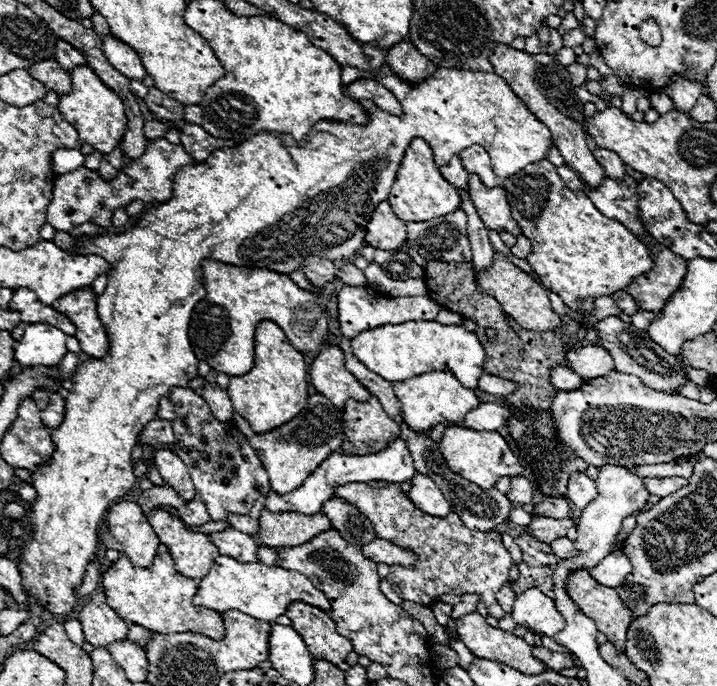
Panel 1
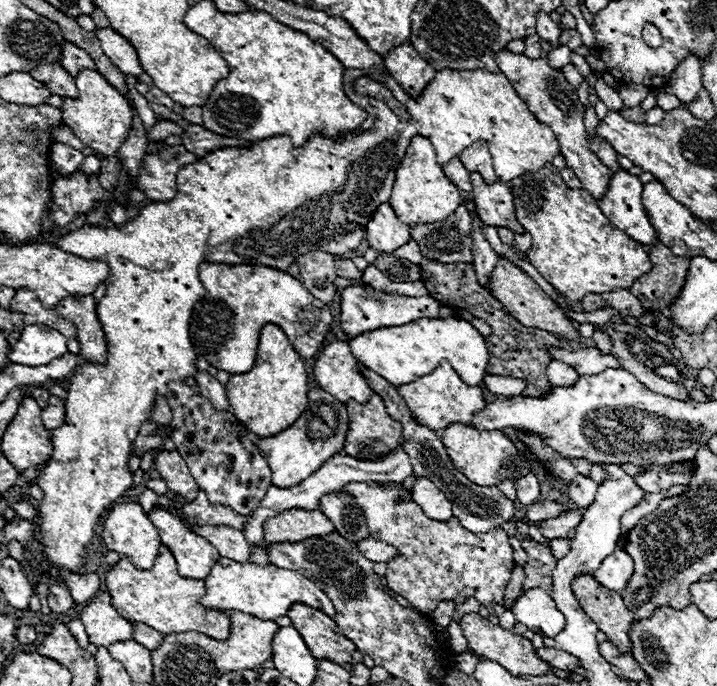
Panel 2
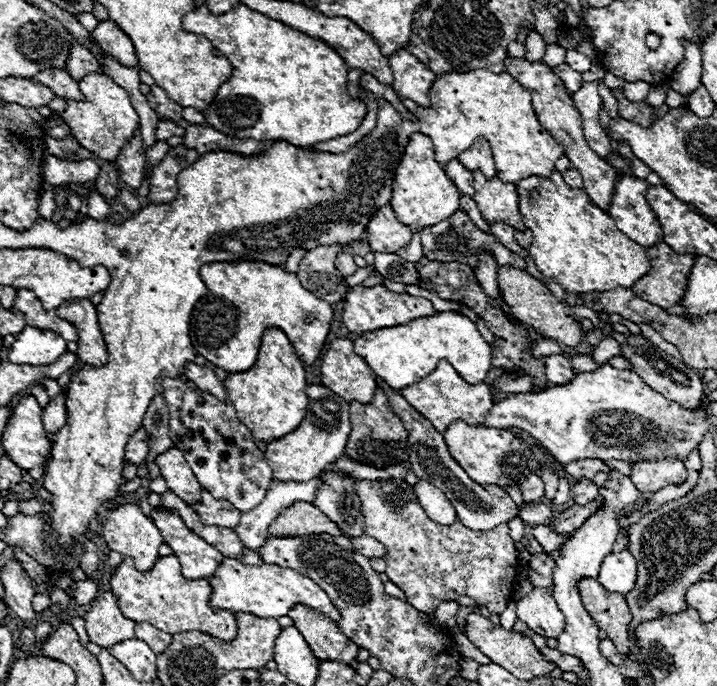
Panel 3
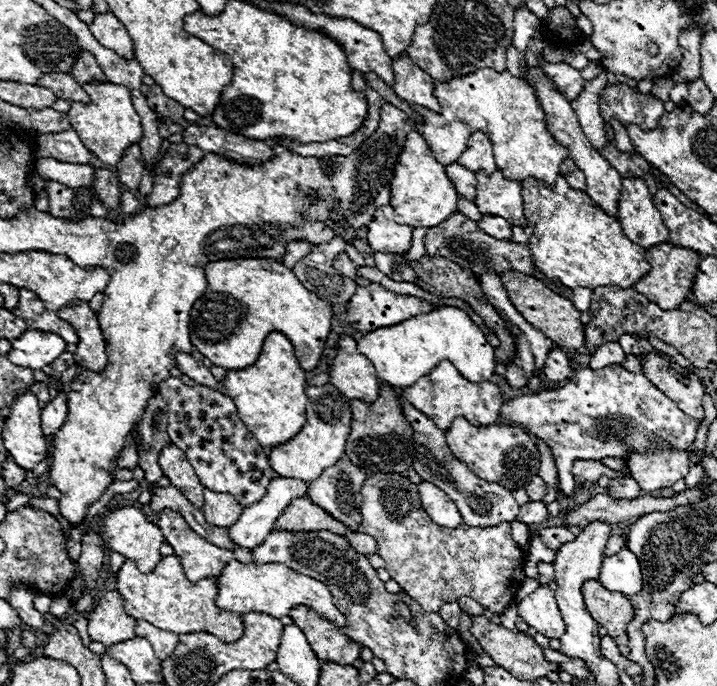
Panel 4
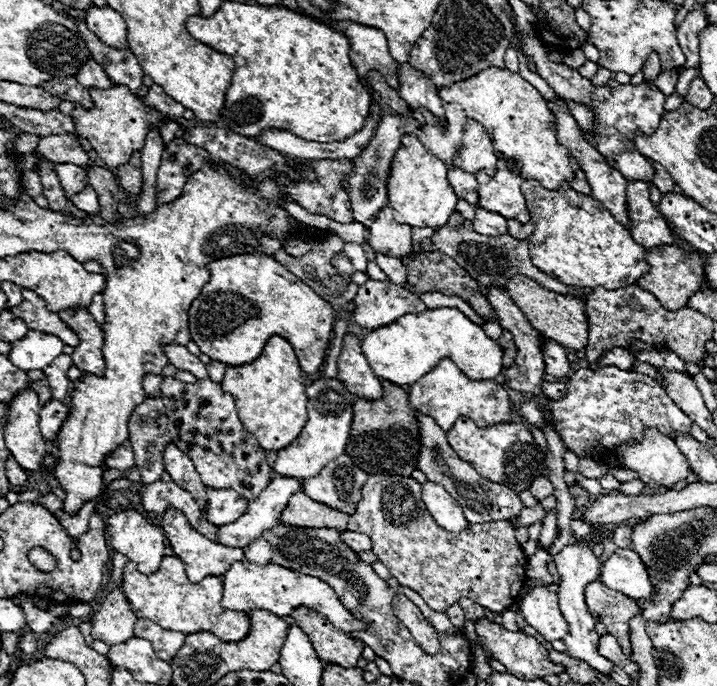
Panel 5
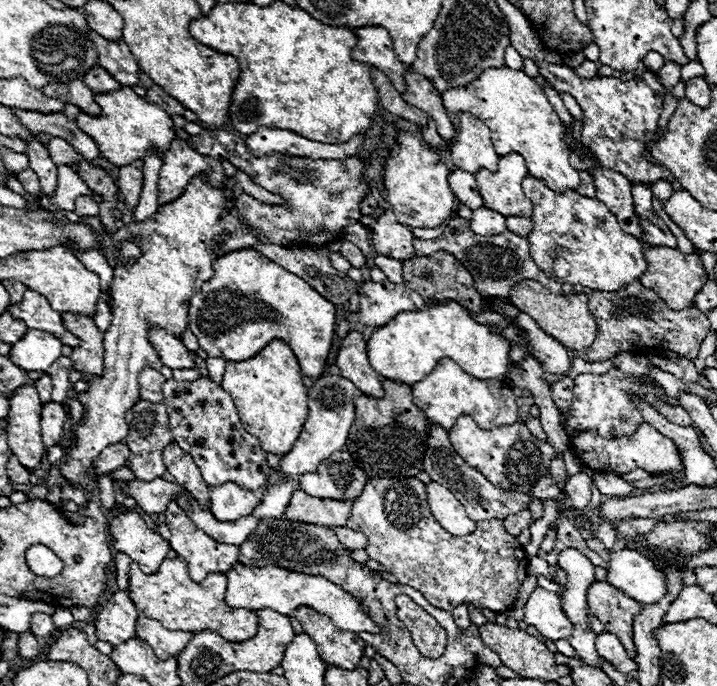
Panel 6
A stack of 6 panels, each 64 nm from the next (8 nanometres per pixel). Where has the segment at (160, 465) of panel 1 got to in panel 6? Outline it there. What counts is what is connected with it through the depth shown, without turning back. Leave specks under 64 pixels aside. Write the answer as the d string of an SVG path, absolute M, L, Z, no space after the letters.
M168 444L168 448L164 448L164 464L168 472L174 476L176 484L188 490L202 510L208 510L210 506L208 484L202 480L202 474L198 472L192 456L178 448L178 444Z

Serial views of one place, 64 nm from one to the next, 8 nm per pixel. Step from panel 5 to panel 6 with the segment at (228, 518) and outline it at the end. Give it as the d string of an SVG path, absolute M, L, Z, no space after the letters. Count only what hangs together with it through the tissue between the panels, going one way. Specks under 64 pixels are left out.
M224 484L224 486L212 486L210 488L210 512L216 516L218 522L232 522L242 516L252 514L254 504L262 500L262 492L266 490L260 488L254 492L236 488L236 484Z

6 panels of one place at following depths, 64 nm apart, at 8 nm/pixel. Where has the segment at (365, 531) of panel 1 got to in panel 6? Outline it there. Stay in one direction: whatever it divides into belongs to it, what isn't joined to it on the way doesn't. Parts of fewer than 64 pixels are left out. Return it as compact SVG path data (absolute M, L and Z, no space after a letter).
M336 452L314 474L298 476L298 484L302 492L314 498L328 500L356 500L366 486L368 476L354 464L348 452Z

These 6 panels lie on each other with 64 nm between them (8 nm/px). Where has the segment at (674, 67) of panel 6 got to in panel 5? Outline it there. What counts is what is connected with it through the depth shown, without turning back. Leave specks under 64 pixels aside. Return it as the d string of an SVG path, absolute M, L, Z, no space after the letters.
M672 68L672 70L666 70L666 72L660 72L658 78L654 80L656 88L664 94L664 96L670 96L674 92L674 86L676 86L676 80L678 80L678 70Z

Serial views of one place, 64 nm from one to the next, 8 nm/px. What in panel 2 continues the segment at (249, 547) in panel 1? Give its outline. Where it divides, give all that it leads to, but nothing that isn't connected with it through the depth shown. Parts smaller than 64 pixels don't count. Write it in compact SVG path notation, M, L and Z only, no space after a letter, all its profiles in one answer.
M192 526L192 530L204 536L212 546L216 546L220 556L232 558L236 562L250 560L254 546L246 540L244 532L230 526Z

